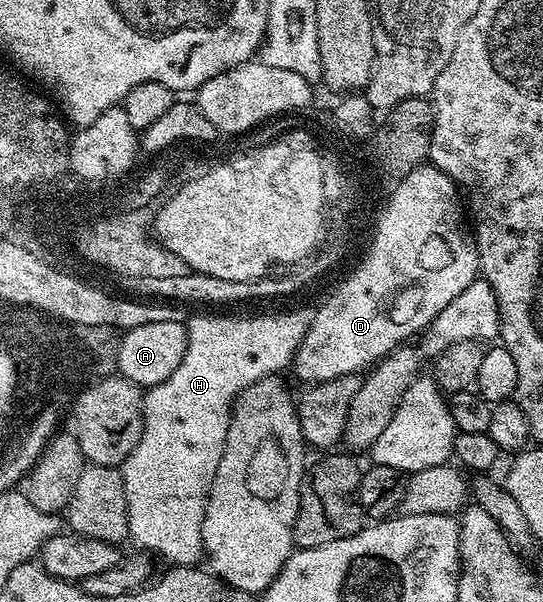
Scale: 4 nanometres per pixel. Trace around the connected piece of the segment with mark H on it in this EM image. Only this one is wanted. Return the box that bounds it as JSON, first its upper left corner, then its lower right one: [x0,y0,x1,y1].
[119,312,311,567]

